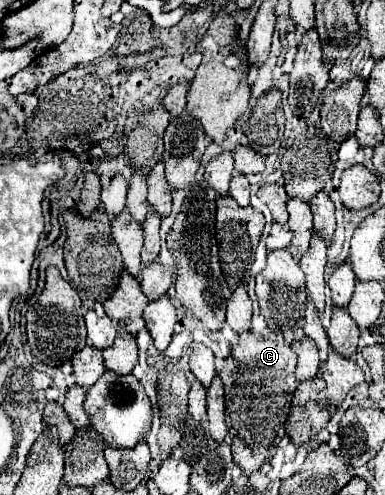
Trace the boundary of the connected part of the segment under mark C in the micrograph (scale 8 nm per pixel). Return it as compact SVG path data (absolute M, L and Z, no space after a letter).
M243 332L225 358L219 376L225 386L227 426L233 438L231 448L235 464L241 466L245 476L267 464L275 456L275 444L285 436L285 420L299 386L295 380L295 364L295 350L277 334L257 336L253 332Z

